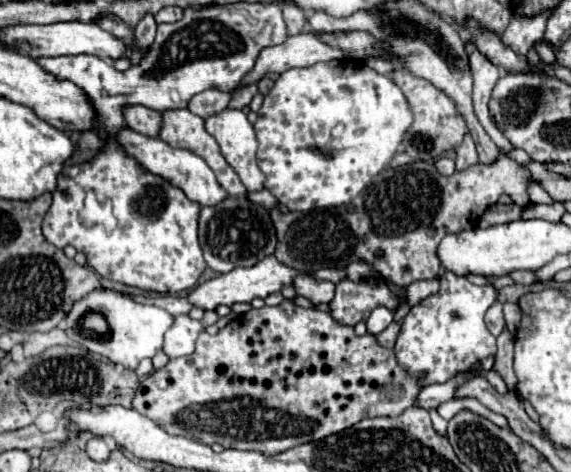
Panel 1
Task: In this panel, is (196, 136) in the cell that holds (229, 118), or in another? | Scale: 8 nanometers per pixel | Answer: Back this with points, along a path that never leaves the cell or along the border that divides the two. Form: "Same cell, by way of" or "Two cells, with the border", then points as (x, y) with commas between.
Two cells, with the border (204, 119), (205, 130), (217, 141), (223, 158), (237, 173), (239, 180), (245, 185), (248, 193)

